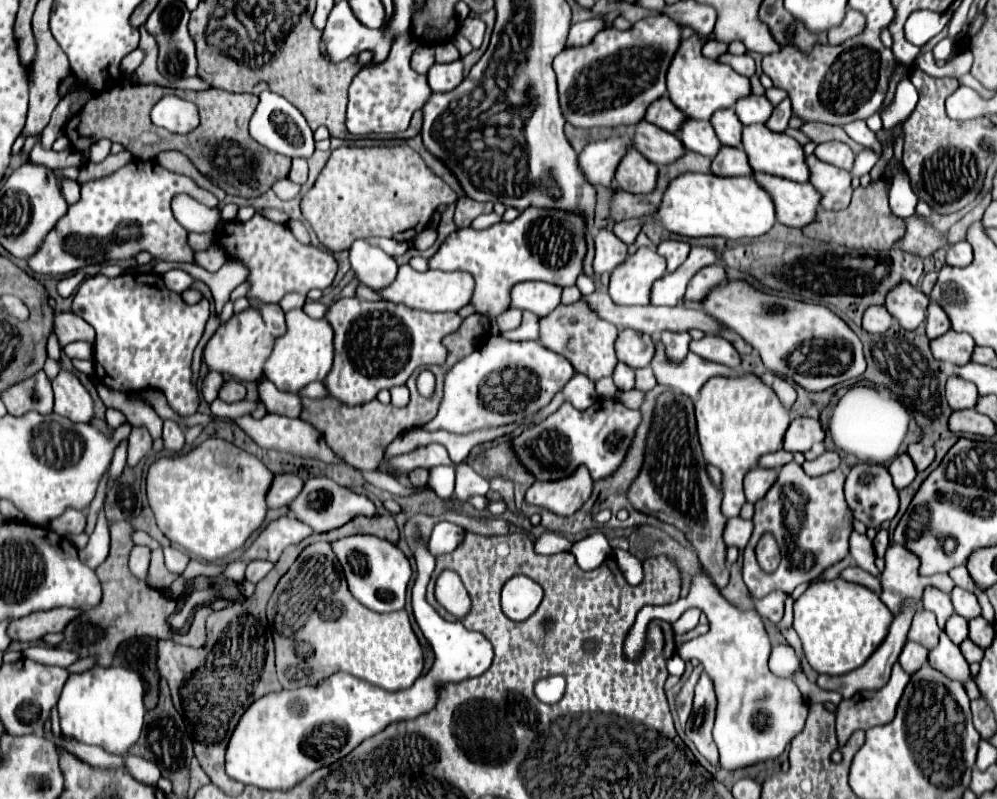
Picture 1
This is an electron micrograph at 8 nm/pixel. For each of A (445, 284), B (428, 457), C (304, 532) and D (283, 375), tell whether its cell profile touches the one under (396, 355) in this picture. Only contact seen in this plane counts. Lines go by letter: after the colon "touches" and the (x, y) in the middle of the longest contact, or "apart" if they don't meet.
A: touches (419, 309)
B: apart
C: apart
D: touches (333, 346)

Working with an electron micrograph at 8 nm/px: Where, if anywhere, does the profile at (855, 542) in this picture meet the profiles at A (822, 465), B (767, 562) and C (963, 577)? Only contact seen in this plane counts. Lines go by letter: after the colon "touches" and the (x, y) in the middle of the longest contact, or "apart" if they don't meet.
A: apart
B: apart
C: apart

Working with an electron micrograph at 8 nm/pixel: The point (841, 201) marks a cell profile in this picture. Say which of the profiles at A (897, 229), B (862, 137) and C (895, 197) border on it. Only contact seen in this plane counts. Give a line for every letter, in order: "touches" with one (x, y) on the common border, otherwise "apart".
A: touches (840, 209)
B: apart
C: apart

